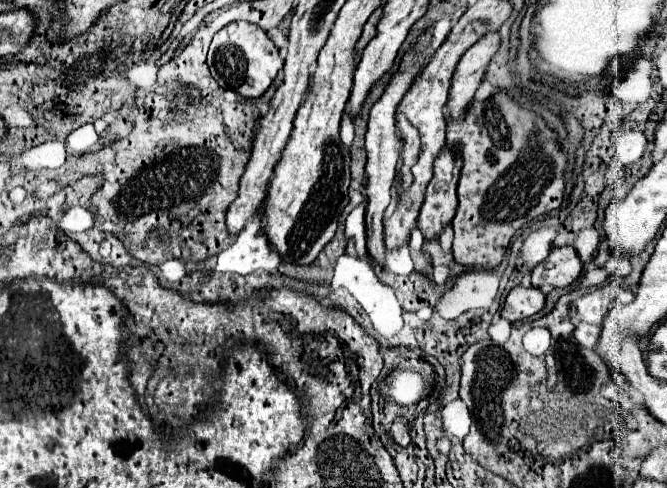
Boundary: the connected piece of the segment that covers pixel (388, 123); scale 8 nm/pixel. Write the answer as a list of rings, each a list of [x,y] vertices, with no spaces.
[[[425,30],[415,46],[401,58],[399,62],[399,70],[391,76],[383,96],[373,104],[371,108],[371,116],[369,116],[369,128],[365,134],[365,148],[367,148],[367,166],[365,166],[365,190],[367,190],[367,208],[365,208],[365,222],[367,222],[367,250],[369,256],[373,258],[375,264],[379,264],[381,268],[385,268],[385,244],[383,244],[383,212],[391,202],[391,184],[395,178],[395,166],[399,160],[399,154],[403,150],[403,140],[397,132],[397,106],[403,100],[403,96],[407,94],[407,90],[413,84],[413,78],[419,74],[419,66],[423,62],[423,52],[429,48],[427,44],[431,44],[431,32]]]

